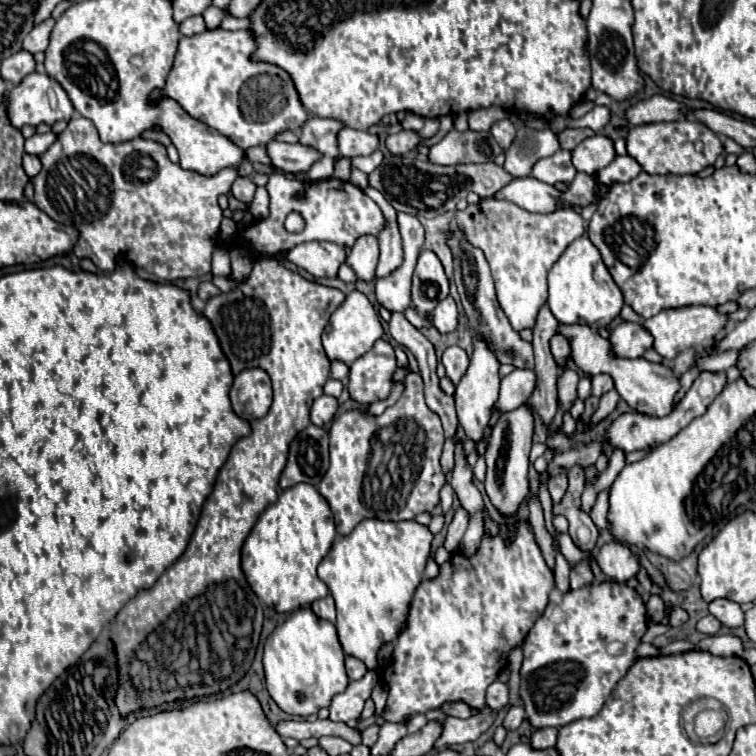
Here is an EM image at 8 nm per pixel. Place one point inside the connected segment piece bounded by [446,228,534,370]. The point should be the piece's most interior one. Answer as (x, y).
(472, 276)

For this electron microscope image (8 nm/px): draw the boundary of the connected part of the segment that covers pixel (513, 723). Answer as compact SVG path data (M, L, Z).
M510 706L506 718L504 718L504 728L506 730L516 730L524 720L524 708L516 708L516 706Z

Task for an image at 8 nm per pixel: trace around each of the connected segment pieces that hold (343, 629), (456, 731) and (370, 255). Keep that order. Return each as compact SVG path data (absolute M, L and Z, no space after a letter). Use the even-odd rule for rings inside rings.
M370 518L362 520L348 536L340 536L318 566L318 576L320 580L326 582L336 602L336 614L338 614L336 630L340 644L346 654L360 658L368 670L376 668L378 648L384 642L396 640L400 628L406 622L410 600L414 596L414 590L422 582L424 566L430 556L430 542L432 542L432 532L428 530L428 526L422 526L416 520L382 522L378 518Z
M484 708L476 716L470 716L468 720L448 716L442 722L442 736L434 744L436 750L442 750L452 744L464 744L464 742L476 740L482 732L490 728L490 724L494 722L494 714L496 712L492 712L490 708Z
M362 236L350 248L346 264L352 266L360 280L374 280L376 264L378 264L378 238L376 236Z

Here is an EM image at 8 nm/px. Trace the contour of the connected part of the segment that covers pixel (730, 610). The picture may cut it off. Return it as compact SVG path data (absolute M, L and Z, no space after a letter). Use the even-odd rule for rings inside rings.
M712 600L708 604L708 610L710 610L712 616L716 616L728 628L736 628L736 626L744 624L744 612L732 600Z

